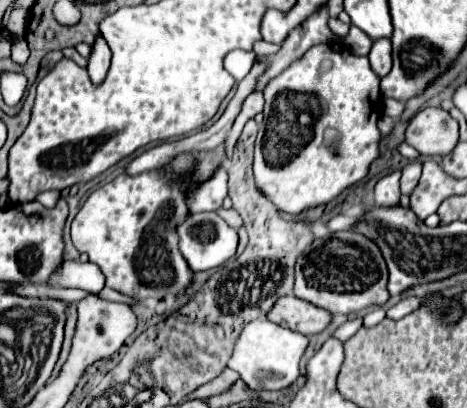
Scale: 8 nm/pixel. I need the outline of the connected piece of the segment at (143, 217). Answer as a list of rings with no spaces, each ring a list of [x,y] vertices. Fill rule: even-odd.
[[[146,171],[136,177],[130,177],[126,173],[118,175],[114,181],[96,189],[76,213],[70,229],[74,247],[80,253],[86,253],[88,259],[102,269],[108,287],[130,295],[136,301],[164,299],[168,291],[172,295],[182,293],[192,279],[188,263],[184,261],[184,257],[180,257],[180,251],[176,249],[176,225],[190,215],[184,201],[184,189],[186,185],[172,189],[168,179],[158,171]]]

